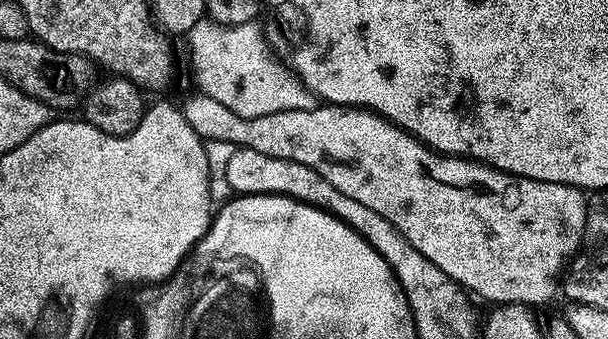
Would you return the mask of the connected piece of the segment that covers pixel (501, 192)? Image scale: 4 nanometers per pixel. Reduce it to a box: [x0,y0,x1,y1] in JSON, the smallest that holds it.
[180,93,588,305]

